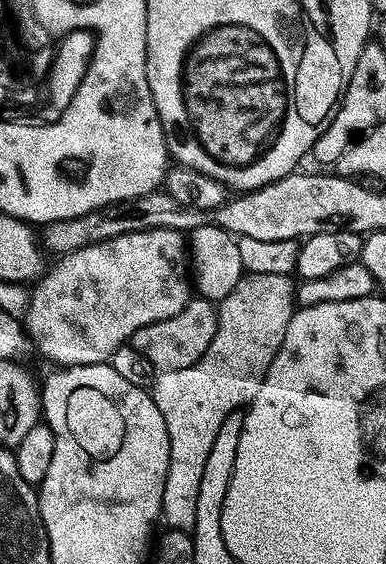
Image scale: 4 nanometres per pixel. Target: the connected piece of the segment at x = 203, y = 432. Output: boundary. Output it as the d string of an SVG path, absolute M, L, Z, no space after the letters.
M247 274L242 277L236 288L226 299L218 303L219 331L209 344L209 352L193 368L185 368L177 372L162 371L158 375L155 386L163 390L163 398L159 402L161 416L165 416L165 428L169 428L169 444L171 445L171 463L169 476L165 484L165 500L163 501L163 518L166 525L173 530L194 531L197 524L197 500L201 480L205 476L205 464L209 464L209 452L213 452L213 444L217 444L217 432L229 420L229 416L240 413L250 406L260 386L273 364L277 360L277 352L285 344L285 332L289 332L289 324L297 313L295 299L296 283L291 283L288 276L257 276Z

